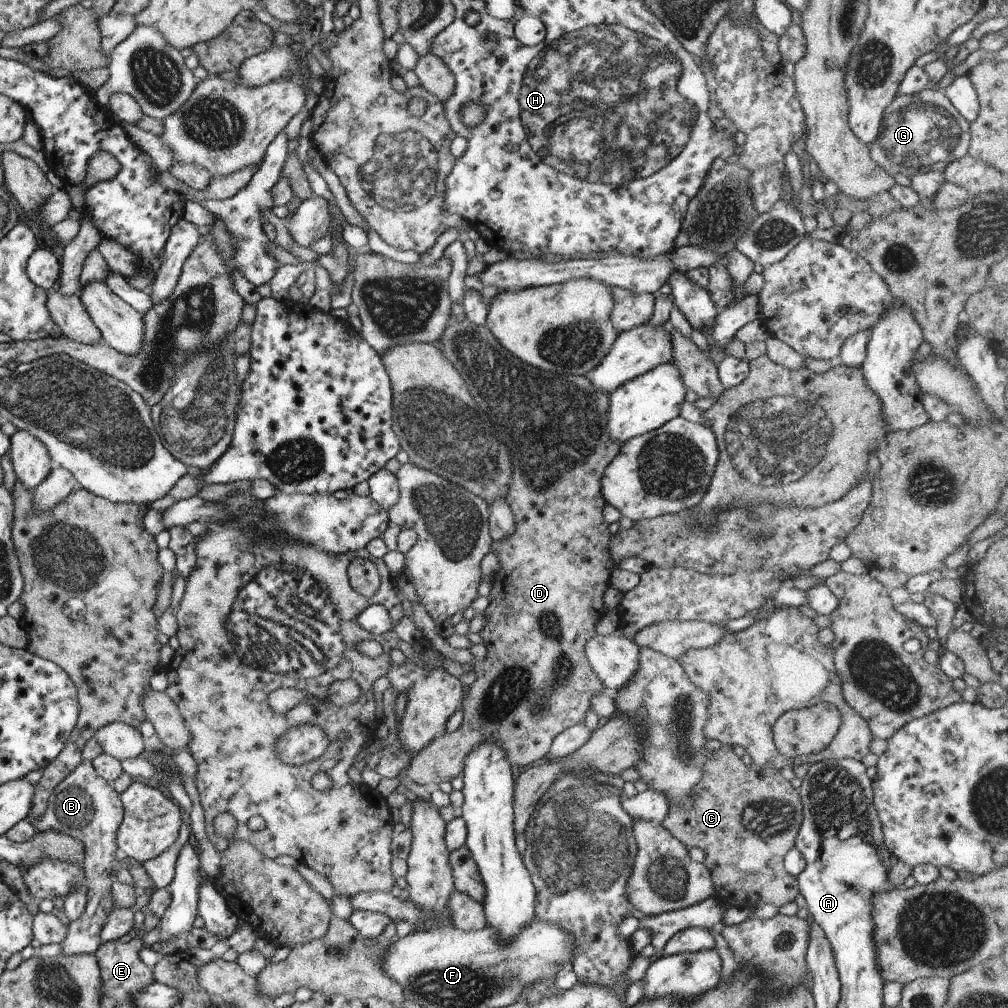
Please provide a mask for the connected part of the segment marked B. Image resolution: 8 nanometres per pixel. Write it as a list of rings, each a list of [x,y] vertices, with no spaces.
[[[89,760],[81,761],[63,780],[53,788],[45,812],[39,820],[30,820],[36,832],[55,830],[59,834],[77,838],[83,844],[83,884],[87,887],[86,903],[81,916],[67,925],[65,940],[61,943],[61,955],[94,953],[101,944],[99,932],[107,920],[107,914],[114,908],[110,895],[113,877],[109,876],[116,867],[119,853],[115,846],[115,832],[121,822],[122,806],[118,794],[103,778],[99,778]]]

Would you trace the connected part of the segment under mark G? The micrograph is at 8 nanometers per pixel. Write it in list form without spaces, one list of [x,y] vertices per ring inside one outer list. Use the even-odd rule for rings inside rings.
[[[935,87],[895,96],[883,111],[877,138],[867,145],[869,156],[889,176],[899,173],[908,177],[916,172],[942,170],[944,165],[968,154],[968,123],[944,93]]]

